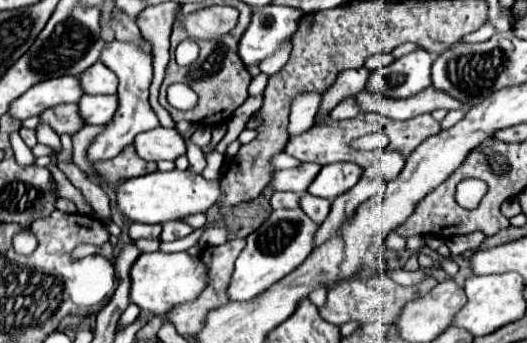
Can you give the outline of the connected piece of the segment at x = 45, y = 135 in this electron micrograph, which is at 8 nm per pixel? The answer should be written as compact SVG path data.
M40 124L36 130L38 130L38 142L52 146L52 148L56 150L56 154L60 154L60 152L62 152L62 142L60 142L60 136L58 136L58 134L56 134L50 126Z

